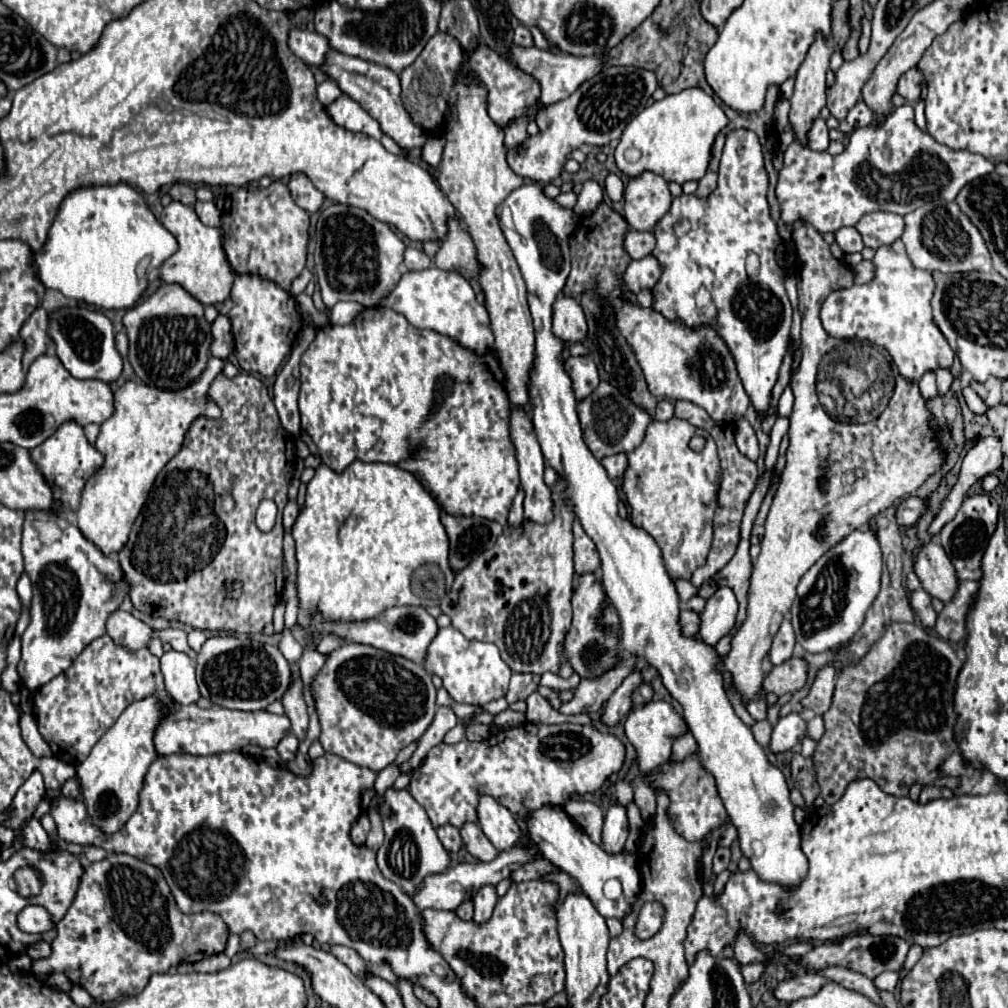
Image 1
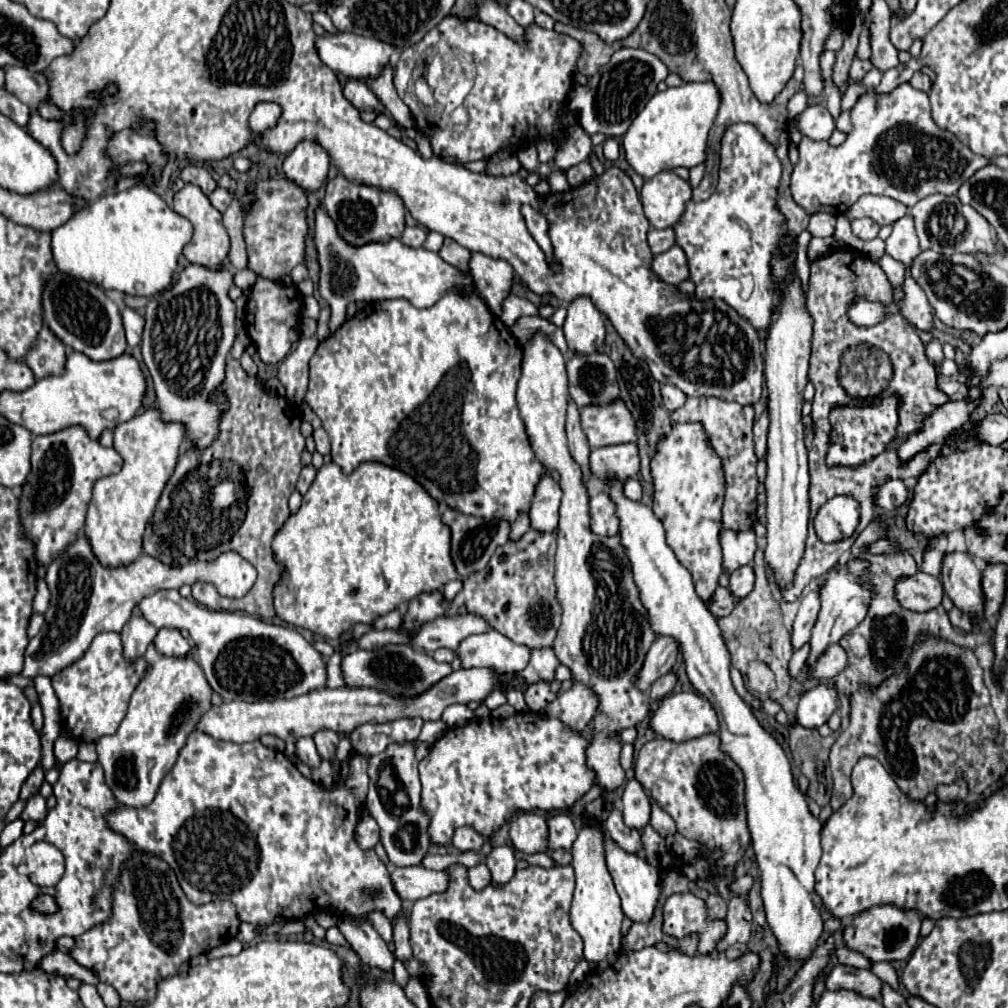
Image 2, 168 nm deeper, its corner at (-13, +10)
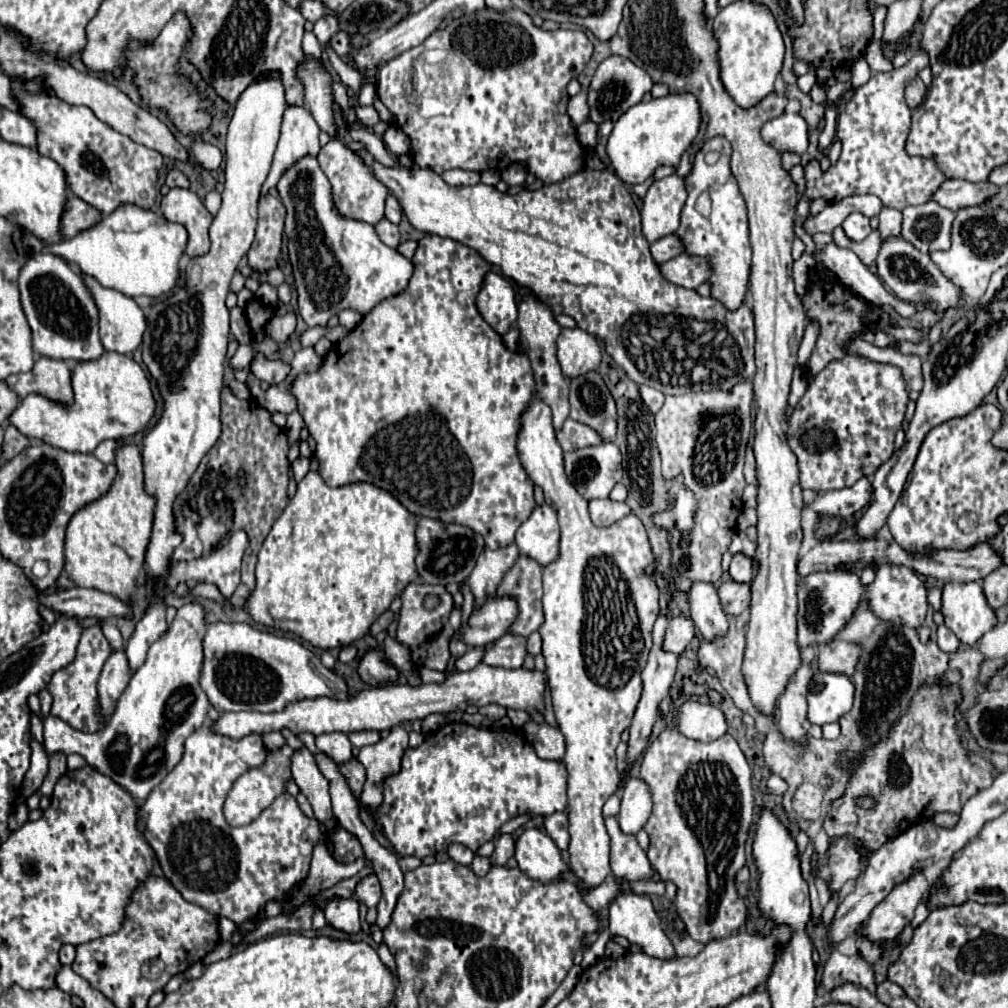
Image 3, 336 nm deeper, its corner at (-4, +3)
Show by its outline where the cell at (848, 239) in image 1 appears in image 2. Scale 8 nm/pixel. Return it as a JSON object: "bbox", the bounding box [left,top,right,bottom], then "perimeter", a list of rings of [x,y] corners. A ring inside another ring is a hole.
{"bbox":[852,217,880,239],"perimeter":[[[868,217],[852,221],[852,231],[860,239],[874,239],[878,235],[878,229],[880,229],[880,225]]]}

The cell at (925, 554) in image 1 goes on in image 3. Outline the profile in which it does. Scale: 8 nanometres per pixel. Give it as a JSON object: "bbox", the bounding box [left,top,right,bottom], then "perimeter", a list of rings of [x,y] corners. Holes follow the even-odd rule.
{"bbox":[941,582,997,646],"perimeter":[[[947,582],[943,586],[941,612],[945,616],[945,626],[969,646],[975,646],[997,622],[995,612],[989,608],[977,582]]]}

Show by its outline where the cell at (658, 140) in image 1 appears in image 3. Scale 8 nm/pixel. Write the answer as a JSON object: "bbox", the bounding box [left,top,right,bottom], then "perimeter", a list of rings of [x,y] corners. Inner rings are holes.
{"bbox":[607,92,701,186],"perimeter":[[[689,92],[669,94],[663,98],[655,98],[651,102],[639,102],[617,120],[607,142],[607,154],[611,166],[615,168],[615,174],[625,184],[635,186],[653,176],[653,172],[663,164],[677,166],[683,152],[697,136],[699,126],[701,126],[699,100]]]}

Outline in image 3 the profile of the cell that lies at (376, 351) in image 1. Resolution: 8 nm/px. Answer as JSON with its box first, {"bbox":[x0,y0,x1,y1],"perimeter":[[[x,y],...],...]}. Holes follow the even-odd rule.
{"bbox":[291,236,535,550],"perimeter":[[[423,236],[419,240],[419,248],[413,256],[415,272],[409,280],[409,288],[397,296],[385,298],[377,304],[367,316],[363,316],[361,324],[357,324],[343,340],[333,344],[333,348],[325,354],[323,364],[315,372],[299,374],[291,384],[291,394],[299,402],[299,414],[303,416],[309,434],[317,442],[317,458],[319,458],[319,474],[329,486],[345,486],[351,482],[371,482],[387,492],[391,492],[411,514],[415,516],[429,516],[439,518],[443,522],[455,522],[467,526],[479,534],[483,534],[487,548],[495,550],[507,546],[515,540],[517,528],[529,518],[535,500],[533,500],[533,482],[529,480],[527,472],[523,470],[515,444],[519,432],[519,418],[527,408],[533,392],[535,380],[529,358],[519,352],[507,350],[501,336],[481,318],[475,296],[479,292],[483,274],[491,268],[475,250],[441,236]]]}

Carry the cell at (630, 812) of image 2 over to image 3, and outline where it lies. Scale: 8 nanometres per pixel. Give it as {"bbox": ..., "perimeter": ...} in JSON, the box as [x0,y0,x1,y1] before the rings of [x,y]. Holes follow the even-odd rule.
{"bbox":[619,778,651,834],"perimeter":[[[631,778],[623,786],[621,794],[621,810],[619,810],[619,826],[625,834],[637,834],[651,816],[651,796],[649,788],[643,780]]]}

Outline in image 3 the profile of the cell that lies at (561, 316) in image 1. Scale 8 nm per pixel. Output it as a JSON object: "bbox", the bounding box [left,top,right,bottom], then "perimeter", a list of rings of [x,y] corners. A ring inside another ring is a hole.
{"bbox":[557,326,601,378],"perimeter":[[[579,326],[563,328],[557,338],[557,360],[563,374],[575,378],[599,366],[601,348],[595,336],[587,334]]]}

